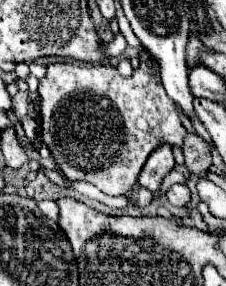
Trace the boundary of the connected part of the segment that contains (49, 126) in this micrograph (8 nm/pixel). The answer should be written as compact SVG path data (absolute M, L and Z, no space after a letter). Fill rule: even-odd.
M148 52L140 54L140 68L134 70L134 74L130 78L124 78L120 76L120 72L112 66L112 64L102 64L102 66L92 66L92 68L86 68L86 66L80 66L80 64L72 64L72 62L60 62L60 64L48 64L46 66L46 76L40 80L40 86L38 86L38 94L40 94L40 140L42 144L50 150L52 158L56 160L56 164L60 166L60 170L64 172L64 176L68 180L88 180L90 172L94 172L94 186L98 190L102 190L104 194L108 196L122 196L126 194L130 188L136 186L136 180L138 180L138 174L146 162L146 158L150 156L152 150L156 150L160 144L178 144L182 146L182 140L184 140L184 134L186 134L186 128L180 124L180 118L174 110L174 104L172 100L166 96L164 88L158 84L158 80L150 74L148 70L148 64L156 66L158 70L158 64L154 64L154 58L150 58Z

